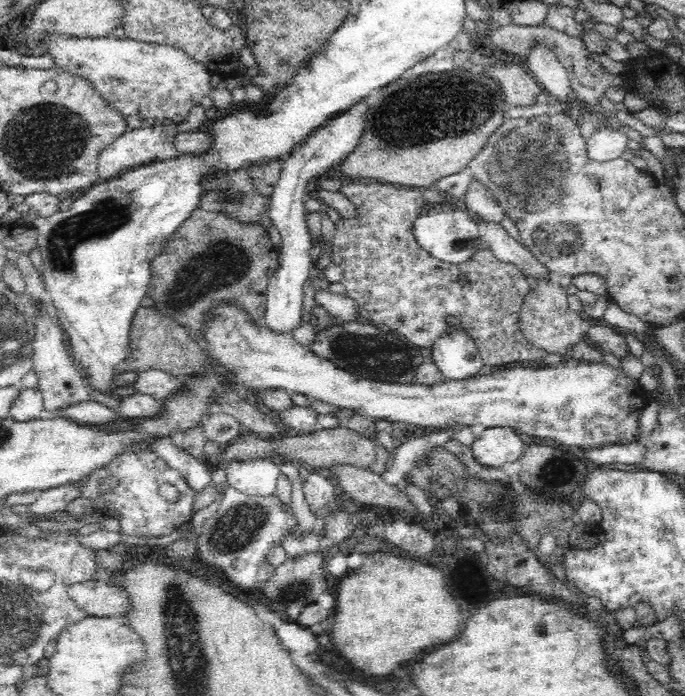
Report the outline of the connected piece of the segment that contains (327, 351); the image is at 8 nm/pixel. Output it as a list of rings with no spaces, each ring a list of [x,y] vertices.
[[[358,318],[351,321],[330,320],[328,326],[315,332],[310,349],[318,356],[332,362],[352,374],[371,381],[410,383],[416,368],[423,364],[418,350],[408,346],[396,332],[372,323],[372,320]]]

